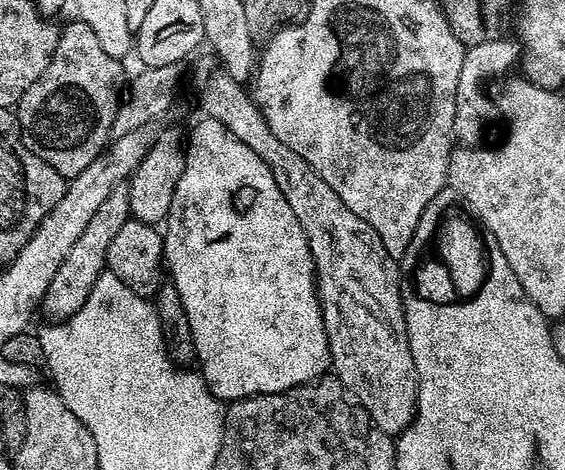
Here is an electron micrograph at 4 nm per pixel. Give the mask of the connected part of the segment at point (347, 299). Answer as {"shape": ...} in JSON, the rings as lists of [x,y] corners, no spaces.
{"shape":[[[222,64],[208,65],[206,71],[190,73],[190,81],[197,87],[198,105],[205,118],[222,122],[226,129],[254,149],[254,153],[266,161],[274,175],[283,197],[289,202],[294,215],[306,233],[312,258],[315,261],[317,295],[323,311],[323,323],[330,345],[332,366],[335,378],[348,391],[349,395],[366,409],[371,426],[390,436],[397,436],[412,424],[416,415],[416,370],[414,357],[410,353],[406,321],[404,320],[404,301],[400,275],[402,267],[397,259],[390,257],[382,245],[382,237],[358,213],[352,209],[308,161],[303,160],[294,149],[275,137],[269,127],[267,114],[254,103],[241,82],[233,79]]]}

